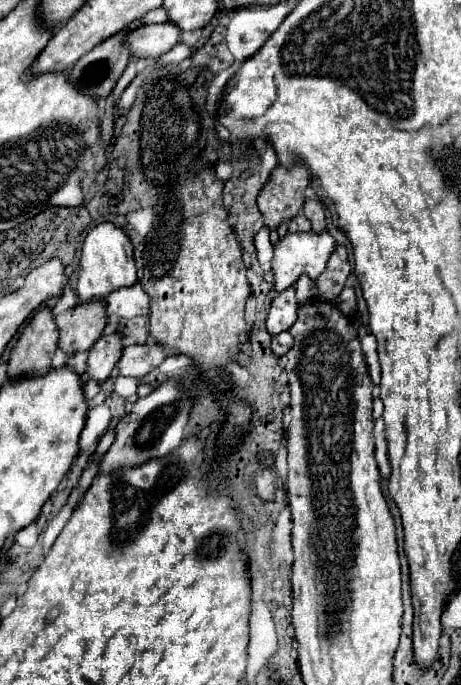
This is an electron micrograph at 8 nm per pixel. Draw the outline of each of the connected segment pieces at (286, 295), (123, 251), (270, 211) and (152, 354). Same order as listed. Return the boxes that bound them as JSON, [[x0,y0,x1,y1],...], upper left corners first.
[[267,288,299,334],[77,222,137,300],[257,168,309,230],[117,346,167,378]]

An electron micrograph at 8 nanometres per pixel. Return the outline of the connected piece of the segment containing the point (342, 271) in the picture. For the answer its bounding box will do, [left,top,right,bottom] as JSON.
[315,244,351,302]

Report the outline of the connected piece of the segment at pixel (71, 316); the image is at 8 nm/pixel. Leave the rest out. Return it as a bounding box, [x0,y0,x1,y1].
[55,302,107,354]

